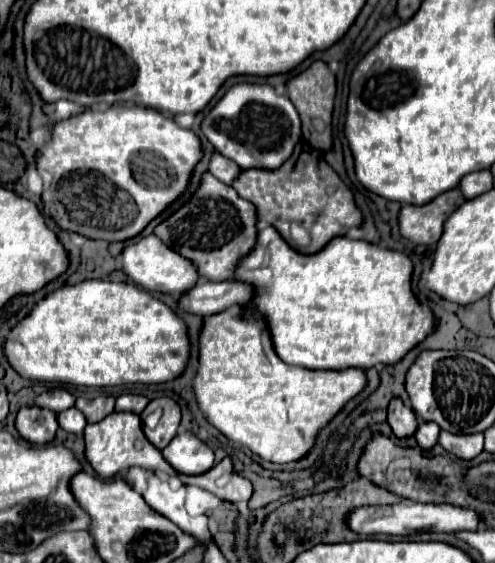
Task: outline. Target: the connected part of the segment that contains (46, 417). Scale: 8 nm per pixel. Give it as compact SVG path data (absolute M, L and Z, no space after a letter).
M38 406L20 408L16 416L16 430L30 444L48 444L54 440L54 434L58 430L56 414Z

